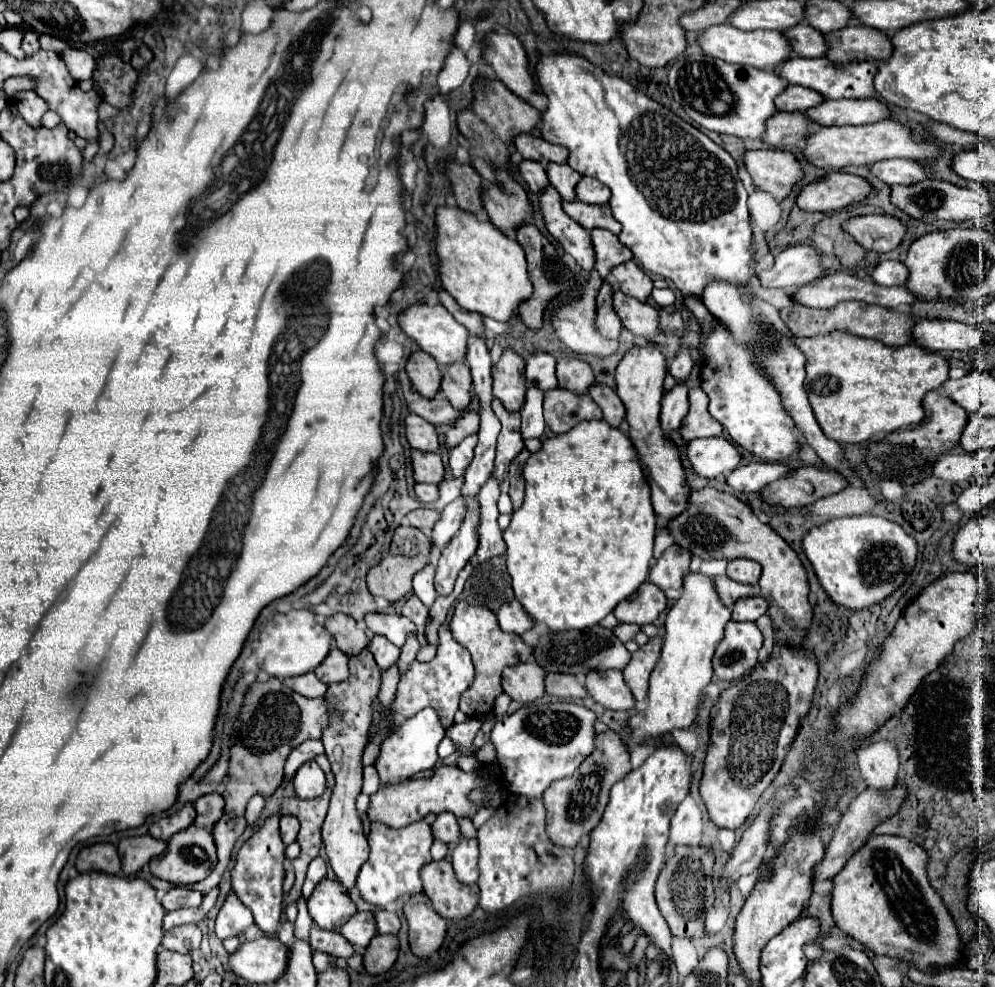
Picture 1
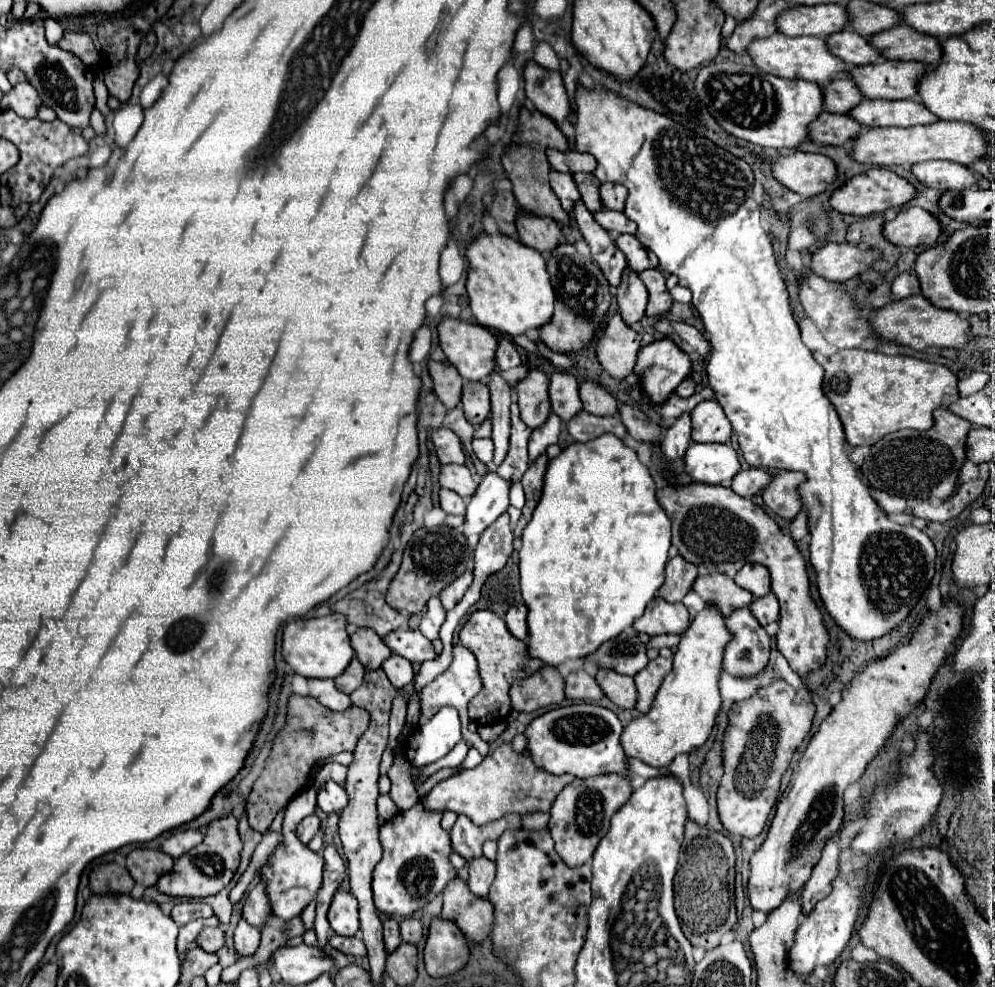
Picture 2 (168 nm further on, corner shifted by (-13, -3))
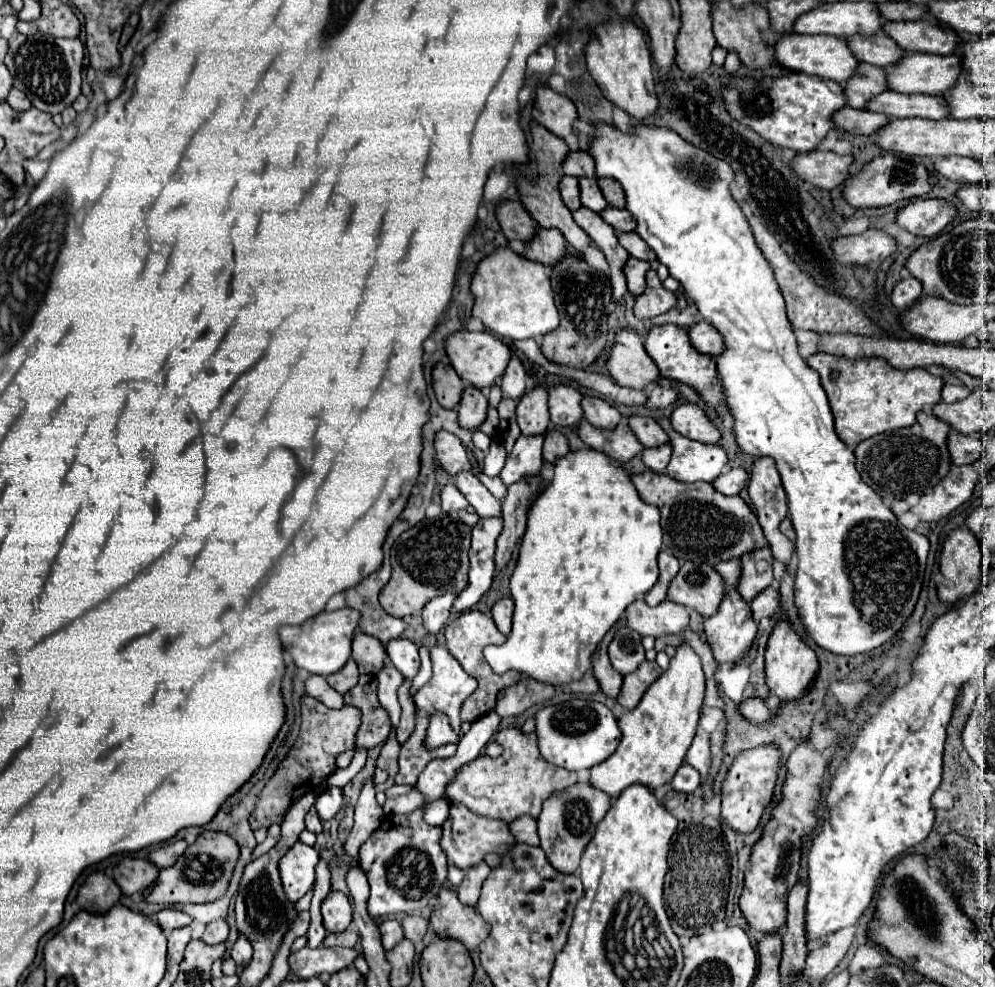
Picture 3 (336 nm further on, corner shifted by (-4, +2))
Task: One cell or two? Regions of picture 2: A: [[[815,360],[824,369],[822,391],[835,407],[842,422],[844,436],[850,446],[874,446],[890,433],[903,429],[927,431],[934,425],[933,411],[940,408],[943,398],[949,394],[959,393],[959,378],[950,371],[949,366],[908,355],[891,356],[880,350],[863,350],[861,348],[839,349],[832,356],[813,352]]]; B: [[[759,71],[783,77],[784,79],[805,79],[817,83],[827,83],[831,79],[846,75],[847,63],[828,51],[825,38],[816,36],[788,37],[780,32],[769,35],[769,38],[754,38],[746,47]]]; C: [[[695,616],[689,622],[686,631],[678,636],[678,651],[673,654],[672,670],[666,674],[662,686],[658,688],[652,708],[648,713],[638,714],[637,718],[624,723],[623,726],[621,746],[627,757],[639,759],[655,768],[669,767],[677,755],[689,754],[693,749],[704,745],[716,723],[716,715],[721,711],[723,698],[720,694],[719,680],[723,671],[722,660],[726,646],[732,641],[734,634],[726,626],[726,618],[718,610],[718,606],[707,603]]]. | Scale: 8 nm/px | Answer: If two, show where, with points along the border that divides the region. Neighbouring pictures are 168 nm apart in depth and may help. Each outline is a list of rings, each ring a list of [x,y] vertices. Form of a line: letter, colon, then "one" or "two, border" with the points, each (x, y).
A: one
B: one
C: one

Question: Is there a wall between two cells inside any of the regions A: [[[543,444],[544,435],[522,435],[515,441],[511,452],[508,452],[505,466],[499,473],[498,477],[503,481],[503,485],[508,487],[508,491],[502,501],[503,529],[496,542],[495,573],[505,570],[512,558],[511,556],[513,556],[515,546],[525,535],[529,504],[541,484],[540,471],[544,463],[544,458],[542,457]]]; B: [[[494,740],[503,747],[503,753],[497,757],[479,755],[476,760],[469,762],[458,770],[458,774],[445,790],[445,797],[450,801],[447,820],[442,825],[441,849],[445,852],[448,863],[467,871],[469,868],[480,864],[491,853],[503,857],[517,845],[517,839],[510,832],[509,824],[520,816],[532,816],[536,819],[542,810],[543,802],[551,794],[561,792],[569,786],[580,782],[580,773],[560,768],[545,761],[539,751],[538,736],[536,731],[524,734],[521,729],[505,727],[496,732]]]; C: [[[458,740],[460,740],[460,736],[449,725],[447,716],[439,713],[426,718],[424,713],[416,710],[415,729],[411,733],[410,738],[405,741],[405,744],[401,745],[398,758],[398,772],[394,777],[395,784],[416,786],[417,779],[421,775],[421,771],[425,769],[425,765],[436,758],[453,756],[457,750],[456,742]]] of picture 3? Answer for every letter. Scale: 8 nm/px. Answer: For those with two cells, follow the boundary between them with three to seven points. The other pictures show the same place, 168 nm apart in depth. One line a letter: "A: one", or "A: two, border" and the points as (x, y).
A: two, border (539, 475), (525, 477), (508, 487)
B: two, border (450, 801), (459, 801), (475, 813), (502, 819), (508, 824)
C: two, border (426, 718), (424, 743), (427, 746), (435, 748), (448, 742), (455, 743)

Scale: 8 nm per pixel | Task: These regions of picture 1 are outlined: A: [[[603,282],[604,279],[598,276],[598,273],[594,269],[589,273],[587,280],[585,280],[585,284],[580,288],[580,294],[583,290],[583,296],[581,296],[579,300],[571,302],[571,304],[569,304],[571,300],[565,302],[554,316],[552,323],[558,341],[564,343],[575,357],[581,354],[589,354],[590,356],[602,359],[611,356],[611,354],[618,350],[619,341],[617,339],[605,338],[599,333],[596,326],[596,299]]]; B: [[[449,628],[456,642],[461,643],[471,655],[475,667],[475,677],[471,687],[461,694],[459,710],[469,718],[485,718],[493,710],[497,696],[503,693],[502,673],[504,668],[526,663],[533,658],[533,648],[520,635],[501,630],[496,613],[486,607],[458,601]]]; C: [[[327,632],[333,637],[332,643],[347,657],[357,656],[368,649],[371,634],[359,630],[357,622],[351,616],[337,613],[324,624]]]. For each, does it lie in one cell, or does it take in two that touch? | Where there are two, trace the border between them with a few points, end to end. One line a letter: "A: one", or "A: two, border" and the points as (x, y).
A: one
B: one
C: one

